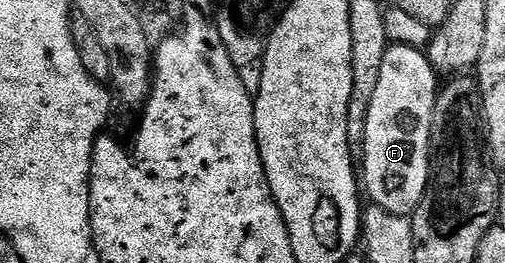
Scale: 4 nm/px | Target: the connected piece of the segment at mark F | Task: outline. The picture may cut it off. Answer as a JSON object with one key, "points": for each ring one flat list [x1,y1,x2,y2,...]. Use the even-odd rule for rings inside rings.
{"points":[[390,44,389,50,383,55,383,75,379,75,379,87,375,87,375,99,371,101,371,111,367,117,365,124,365,144,363,152,365,152,365,169,363,165,363,189,367,194,368,200,374,205,383,207,392,213,402,215,412,215,417,211,418,203,425,198,425,189,429,186,431,176,431,146,433,143,433,116,435,115,435,103,437,102,437,94,439,92,439,74,433,69,433,64,428,56,420,48,415,46]]}

